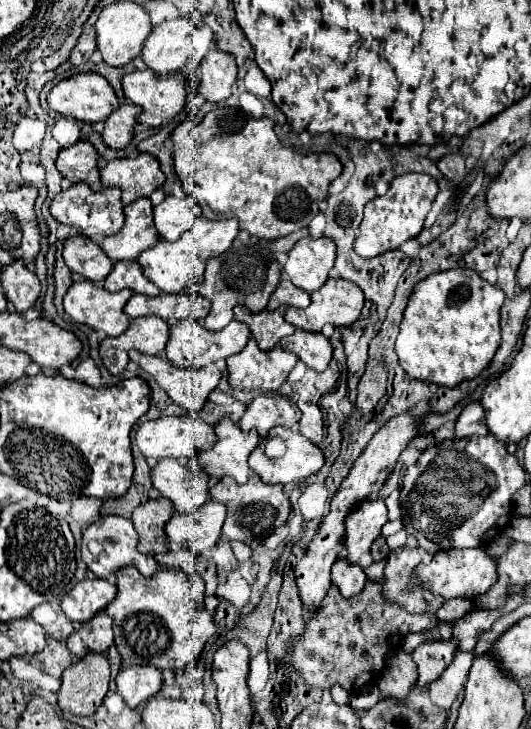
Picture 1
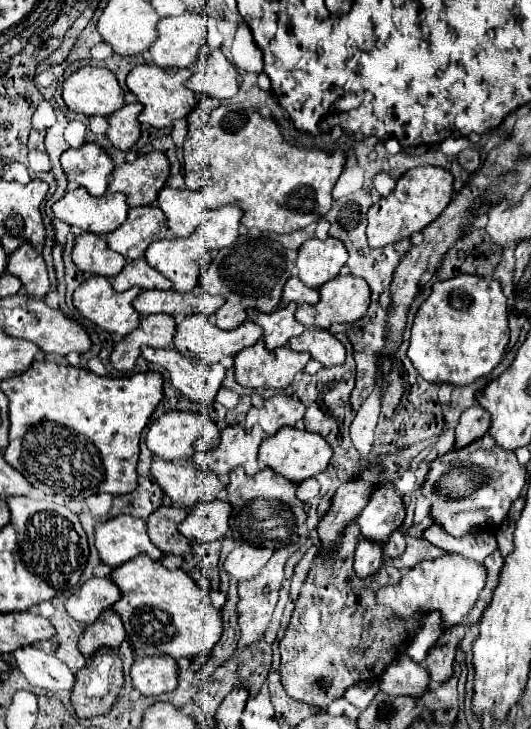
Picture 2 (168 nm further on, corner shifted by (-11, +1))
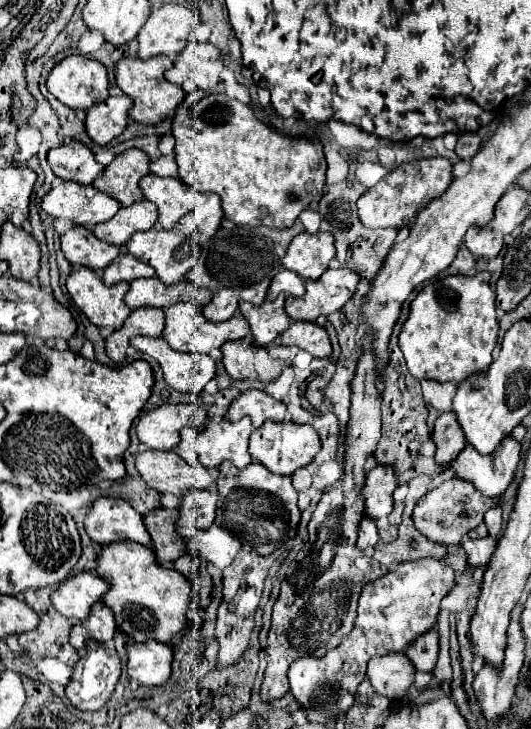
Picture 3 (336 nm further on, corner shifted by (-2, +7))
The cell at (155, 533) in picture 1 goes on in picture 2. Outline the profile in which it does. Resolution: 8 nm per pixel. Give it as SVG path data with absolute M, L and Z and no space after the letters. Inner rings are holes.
M159 506L153 510L147 518L147 534L151 542L163 552L163 554L175 554L185 556L191 552L191 544L185 536L179 534L177 526L187 516L185 508L179 506Z

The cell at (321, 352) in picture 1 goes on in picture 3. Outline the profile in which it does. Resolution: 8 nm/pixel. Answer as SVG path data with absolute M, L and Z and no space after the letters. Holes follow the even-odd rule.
M292 322L280 336L280 344L298 346L314 358L328 358L332 352L330 338L324 326L316 322Z

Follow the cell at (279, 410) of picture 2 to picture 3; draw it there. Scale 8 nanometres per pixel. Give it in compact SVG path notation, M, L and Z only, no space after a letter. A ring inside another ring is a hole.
M254 388L242 392L228 408L230 422L238 422L240 418L250 416L256 428L262 426L266 420L284 420L284 414L286 414L286 406L280 400Z

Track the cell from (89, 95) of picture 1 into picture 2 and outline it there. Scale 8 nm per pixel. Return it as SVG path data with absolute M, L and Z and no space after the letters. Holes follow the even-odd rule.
M85 66L63 82L63 100L69 110L85 116L109 116L123 108L125 92L107 68Z

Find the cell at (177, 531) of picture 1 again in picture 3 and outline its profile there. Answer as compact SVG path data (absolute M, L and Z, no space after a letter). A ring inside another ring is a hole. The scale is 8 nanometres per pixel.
M216 486L202 488L202 490L190 490L182 504L180 504L180 516L176 522L176 530L185 540L190 539L188 530L198 528L206 530L214 522L214 510L216 510Z

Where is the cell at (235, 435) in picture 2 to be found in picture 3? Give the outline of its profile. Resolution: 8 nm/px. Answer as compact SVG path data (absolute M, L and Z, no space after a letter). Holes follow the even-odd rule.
M242 418L238 422L222 420L210 422L202 432L192 438L188 452L182 450L182 458L190 464L198 460L204 468L216 468L224 460L234 462L238 468L244 468L252 462L248 454L248 438L252 434L250 418Z

